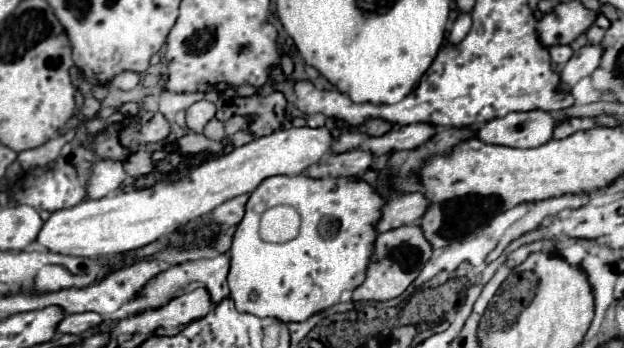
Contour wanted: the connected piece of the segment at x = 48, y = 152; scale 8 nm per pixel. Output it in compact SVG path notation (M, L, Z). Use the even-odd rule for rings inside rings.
M65 136L47 140L45 144L41 144L37 148L31 148L31 150L21 152L17 156L17 160L23 168L39 168L39 166L45 166L45 164L53 162L59 156L63 144L65 144Z

